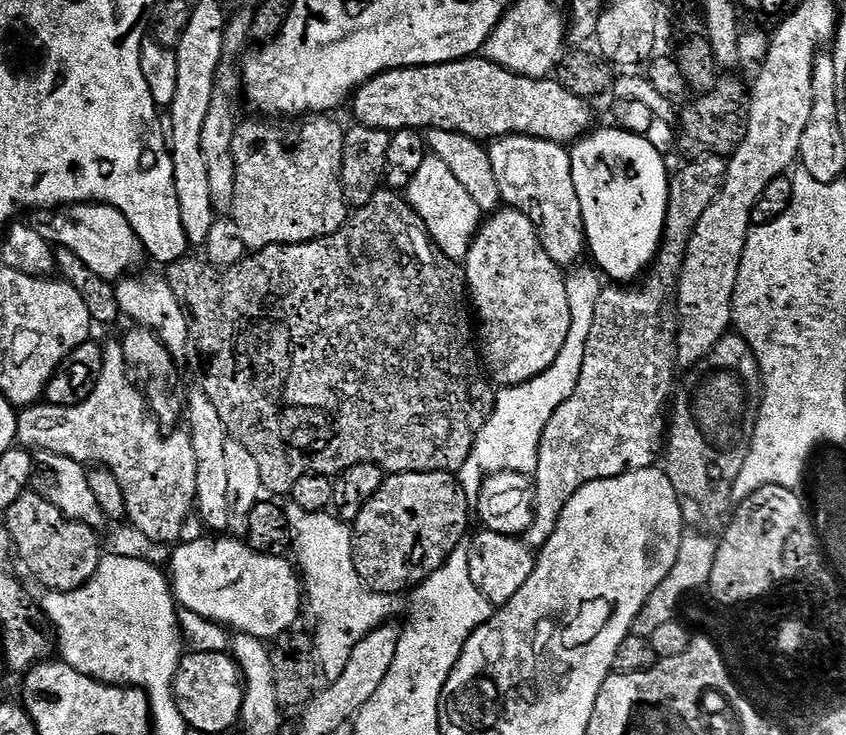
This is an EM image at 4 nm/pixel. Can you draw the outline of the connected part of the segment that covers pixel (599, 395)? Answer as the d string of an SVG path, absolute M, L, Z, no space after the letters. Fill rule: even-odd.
M711 154L701 155L701 160L696 160L693 164L688 164L680 172L680 177L671 181L668 189L668 221L665 224L665 233L667 242L661 244L660 253L656 256L654 267L649 269L647 276L635 286L608 286L603 291L601 289L597 293L595 302L594 326L592 327L592 335L590 341L587 342L587 352L583 359L582 372L579 375L578 386L574 390L574 394L566 400L551 416L550 422L547 423L546 430L542 434L542 442L539 444L539 464L534 473L534 483L536 488L536 516L534 522L526 533L526 540L529 545L542 546L552 537L556 529L557 520L560 517L566 503L570 500L574 493L577 493L582 486L588 485L590 482L601 481L602 478L618 477L624 473L633 472L634 470L646 469L653 467L657 463L657 456L663 451L664 441L666 438L666 426L662 424L660 414L667 402L674 384L676 376L676 368L679 369L680 363L677 358L677 334L679 327L675 324L666 324L658 317L668 298L671 299L677 286L679 285L680 267L684 265L684 257L682 254L690 242L692 231L696 229L698 218L702 218L702 214L706 214L706 210L716 200L716 195L720 193L720 189L724 186L724 178L728 174L728 166L723 156L714 156Z

